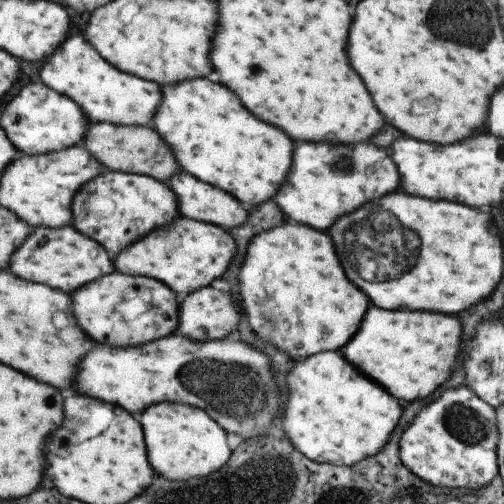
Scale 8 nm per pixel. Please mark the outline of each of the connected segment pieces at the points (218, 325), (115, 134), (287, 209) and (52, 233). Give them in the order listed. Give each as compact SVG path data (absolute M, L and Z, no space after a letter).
M212 285L201 288L186 295L179 309L179 324L177 332L196 342L224 339L230 332L238 330L240 324L240 305L238 306L229 292L216 290Z
M108 123L94 124L86 136L86 148L110 171L148 175L165 183L178 172L182 172L180 164L176 164L172 150L168 150L168 144L164 144L164 140L152 128L146 126L126 128Z
M296 142L292 170L274 201L294 222L324 232L332 228L336 218L396 191L402 191L400 174L394 160L382 148L364 142L352 146Z
M72 225L59 229L36 227L12 254L8 270L24 280L42 282L64 292L76 292L81 286L116 271L113 262L113 257L100 243Z

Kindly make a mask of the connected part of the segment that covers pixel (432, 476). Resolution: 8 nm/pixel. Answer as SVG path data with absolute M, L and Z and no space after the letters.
M466 385L446 390L440 398L423 408L401 434L401 463L419 479L437 487L483 489L499 474L497 444L499 430L496 409L486 404Z

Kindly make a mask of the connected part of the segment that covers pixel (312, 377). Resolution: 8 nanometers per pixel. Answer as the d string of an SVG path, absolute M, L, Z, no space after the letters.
M321 352L295 362L288 373L289 399L280 418L298 451L317 463L353 465L379 453L399 425L401 406L384 388L358 372L341 352Z

